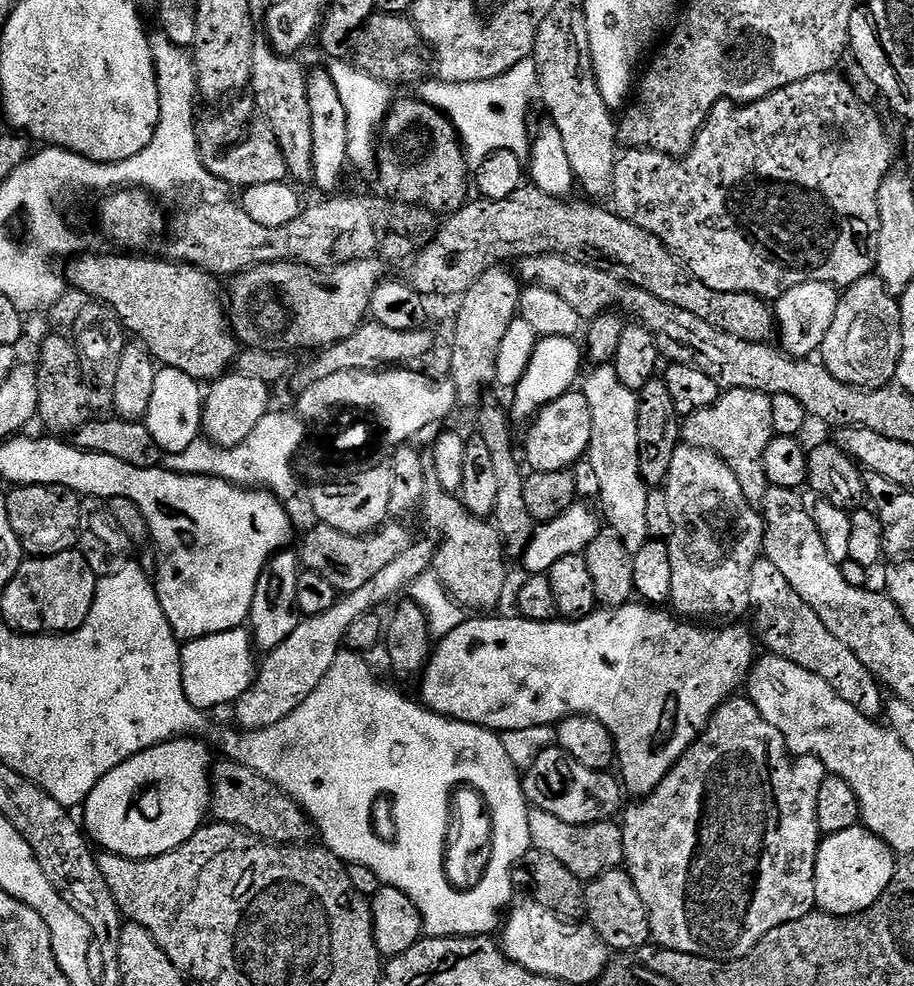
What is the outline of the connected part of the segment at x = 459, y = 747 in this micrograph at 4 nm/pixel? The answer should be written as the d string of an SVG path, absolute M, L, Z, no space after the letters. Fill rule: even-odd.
M341 650L326 678L318 682L314 694L310 694L294 714L257 732L235 727L226 729L220 736L223 755L262 774L262 778L288 793L289 798L304 809L318 836L324 839L321 840L323 847L345 865L366 866L378 874L381 885L389 884L405 892L417 906L429 939L491 935L499 929L503 912L511 905L512 868L523 861L525 854L533 851L528 821L530 805L524 796L521 773L516 773L514 765L521 768L531 765L542 749L555 743L555 729L530 727L508 731L500 737L491 728L449 720L447 716L428 711L415 699L407 700L398 689L383 684L364 660L367 659L361 653ZM459 780L471 780L484 789L487 801L495 811L495 853L494 858L490 858L491 869L469 887L472 889L464 891L457 891L457 887L441 875L438 851L438 842L444 832L445 797L450 785Z

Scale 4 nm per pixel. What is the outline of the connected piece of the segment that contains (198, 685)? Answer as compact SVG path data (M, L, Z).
M247 627L210 634L206 638L189 640L180 649L182 686L194 707L201 710L216 708L219 704L231 705L248 691L258 671L258 656Z

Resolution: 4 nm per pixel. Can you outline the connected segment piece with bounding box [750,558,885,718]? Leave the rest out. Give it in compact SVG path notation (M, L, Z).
M767 558L757 560L750 574L751 616L756 623L754 632L759 643L763 647L765 644L768 647L765 649L771 655L786 658L818 674L818 678L828 680L839 696L846 698L846 702L854 706L854 710L873 718L879 717L879 712L884 708L885 693L876 675L866 670L866 666L858 662L854 653L842 646L842 642L838 642L838 638L834 638L834 634L830 634L826 626L822 626L822 618L818 618L818 614L814 614L814 610L810 610L810 606L806 606L806 602L802 602L798 594L794 594L794 586L790 586L790 582L782 578L778 566L774 566L774 562Z

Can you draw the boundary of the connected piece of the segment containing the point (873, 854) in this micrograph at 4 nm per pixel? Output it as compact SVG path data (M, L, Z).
M863 826L842 830L833 836L825 835L816 851L816 908L835 916L852 916L866 910L886 890L886 886L890 886L897 863L892 849Z

